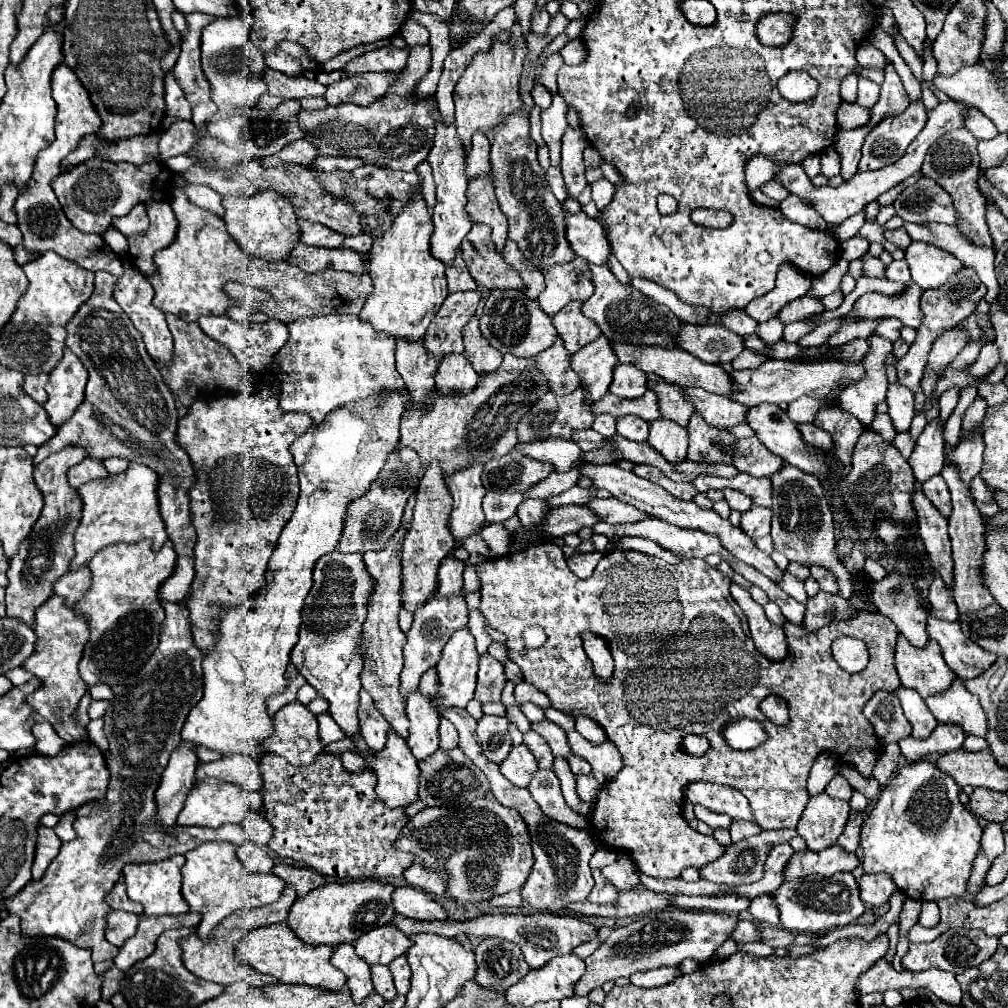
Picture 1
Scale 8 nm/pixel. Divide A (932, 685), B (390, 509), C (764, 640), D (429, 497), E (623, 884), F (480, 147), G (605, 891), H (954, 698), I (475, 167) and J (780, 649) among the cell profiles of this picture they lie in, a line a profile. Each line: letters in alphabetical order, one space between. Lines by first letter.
A
B
C J
D
E
F I
G
H

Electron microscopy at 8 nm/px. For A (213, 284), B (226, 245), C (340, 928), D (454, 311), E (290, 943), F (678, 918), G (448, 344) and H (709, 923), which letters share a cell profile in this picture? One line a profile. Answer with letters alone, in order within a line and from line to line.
A B
C
D G
E
F H

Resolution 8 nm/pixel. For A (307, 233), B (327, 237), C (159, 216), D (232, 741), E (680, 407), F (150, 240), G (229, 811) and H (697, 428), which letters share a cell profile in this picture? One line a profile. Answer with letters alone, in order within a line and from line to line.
A B
C F
D
E
G
H

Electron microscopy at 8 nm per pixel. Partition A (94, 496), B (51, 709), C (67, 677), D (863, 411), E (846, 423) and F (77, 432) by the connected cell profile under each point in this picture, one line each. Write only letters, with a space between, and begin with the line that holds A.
A
B C
D
E
F

